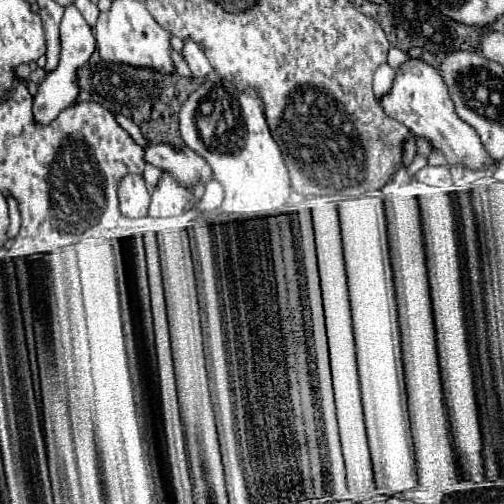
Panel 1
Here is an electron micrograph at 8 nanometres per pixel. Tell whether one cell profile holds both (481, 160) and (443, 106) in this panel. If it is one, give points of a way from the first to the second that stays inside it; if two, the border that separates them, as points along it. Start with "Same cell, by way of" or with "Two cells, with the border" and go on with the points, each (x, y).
Same cell, by way of (465, 134)

